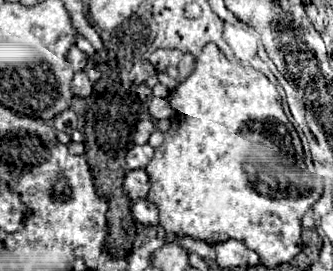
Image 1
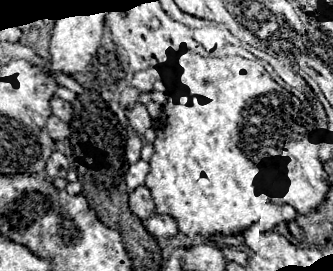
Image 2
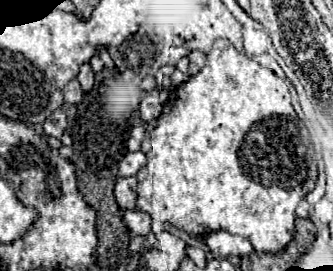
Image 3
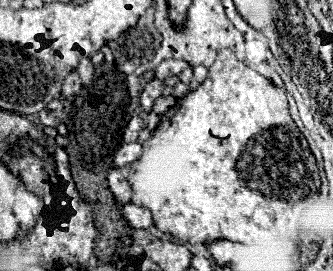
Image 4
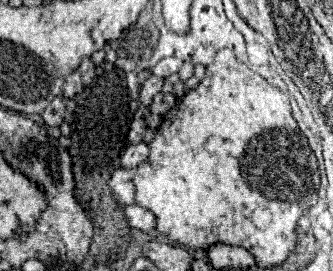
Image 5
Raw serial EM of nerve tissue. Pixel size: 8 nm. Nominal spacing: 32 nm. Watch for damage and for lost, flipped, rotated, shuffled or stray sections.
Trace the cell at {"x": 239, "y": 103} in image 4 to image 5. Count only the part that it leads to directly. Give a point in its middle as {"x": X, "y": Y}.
{"x": 229, "y": 166}

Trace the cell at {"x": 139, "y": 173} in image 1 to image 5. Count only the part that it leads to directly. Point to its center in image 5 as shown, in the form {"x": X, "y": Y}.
{"x": 122, "y": 184}

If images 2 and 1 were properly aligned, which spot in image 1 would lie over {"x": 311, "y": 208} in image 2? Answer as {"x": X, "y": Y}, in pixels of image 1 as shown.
{"x": 275, "y": 265}

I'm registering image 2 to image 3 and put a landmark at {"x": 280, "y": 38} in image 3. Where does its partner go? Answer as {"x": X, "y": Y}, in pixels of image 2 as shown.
{"x": 237, "y": 26}

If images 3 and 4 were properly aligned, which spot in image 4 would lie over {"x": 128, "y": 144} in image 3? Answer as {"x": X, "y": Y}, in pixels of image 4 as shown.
{"x": 124, "y": 134}

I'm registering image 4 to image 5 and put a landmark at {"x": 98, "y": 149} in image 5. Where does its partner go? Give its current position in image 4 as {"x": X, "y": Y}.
{"x": 93, "y": 148}

